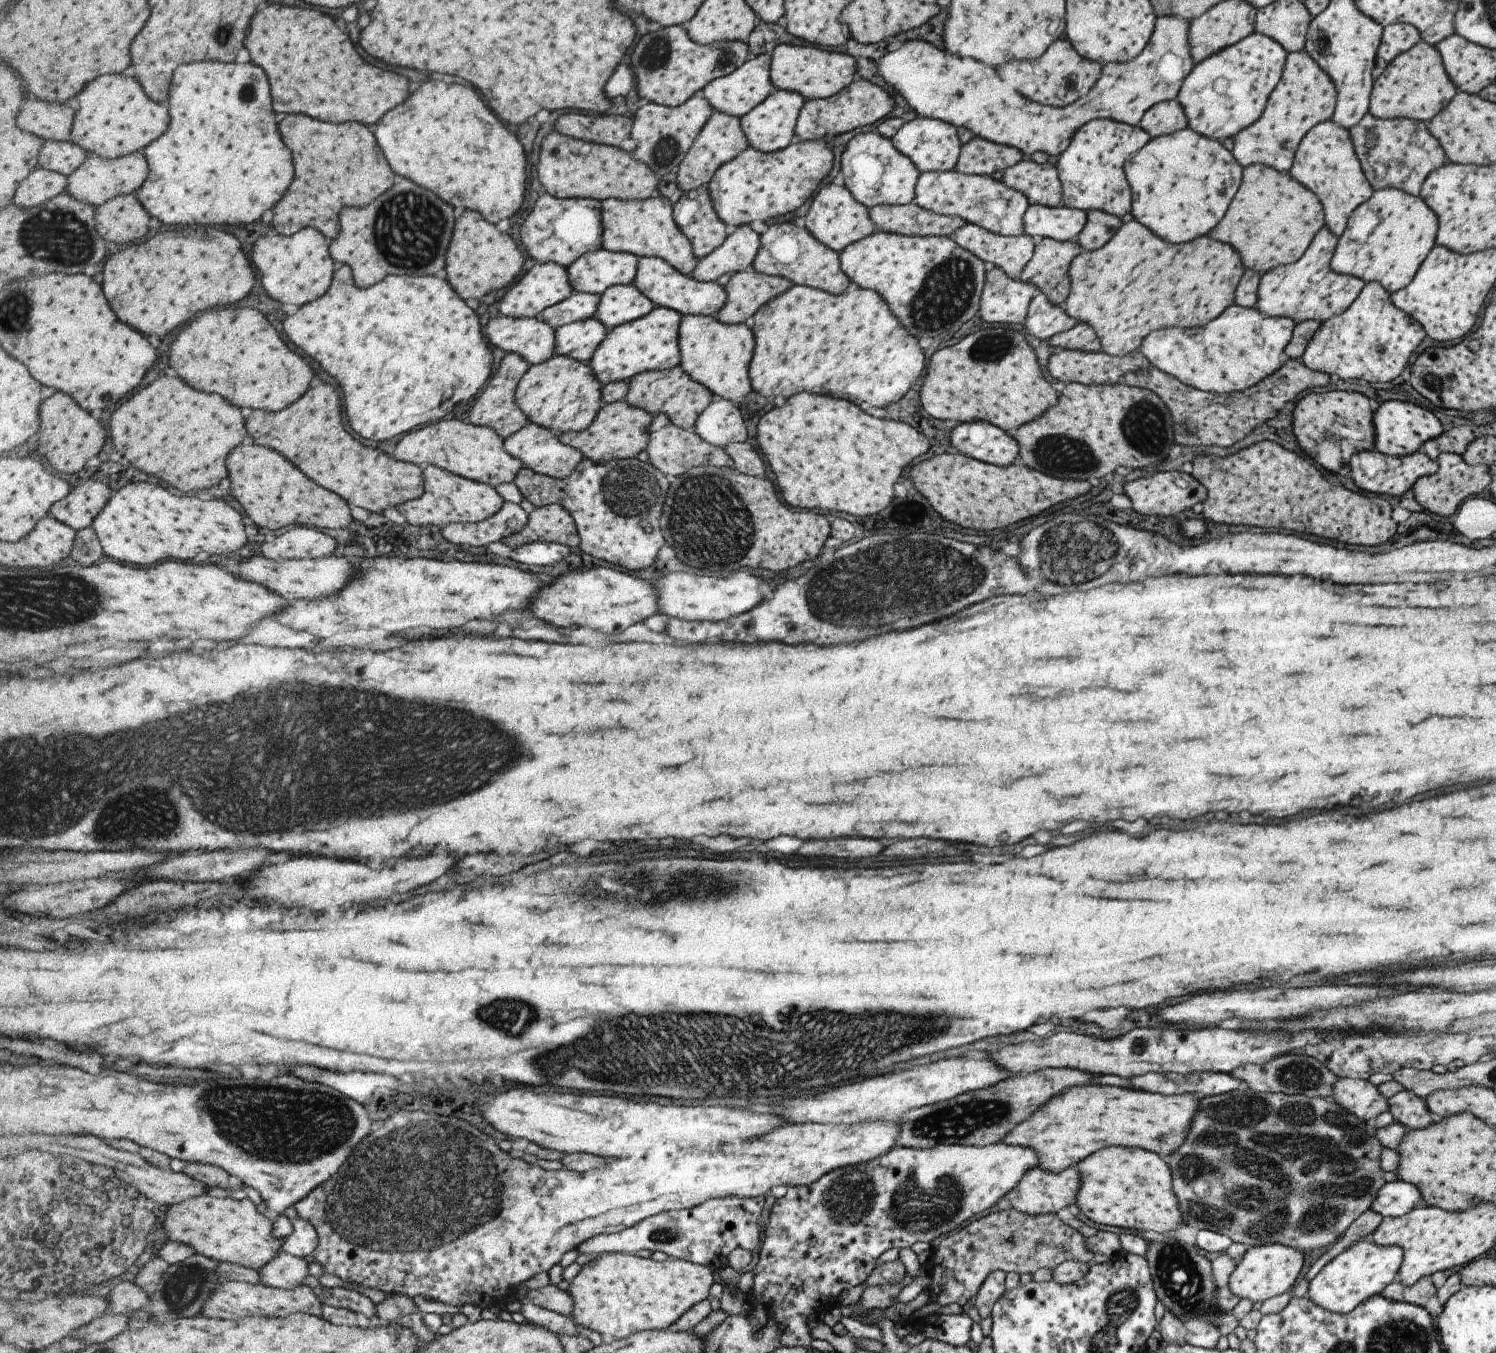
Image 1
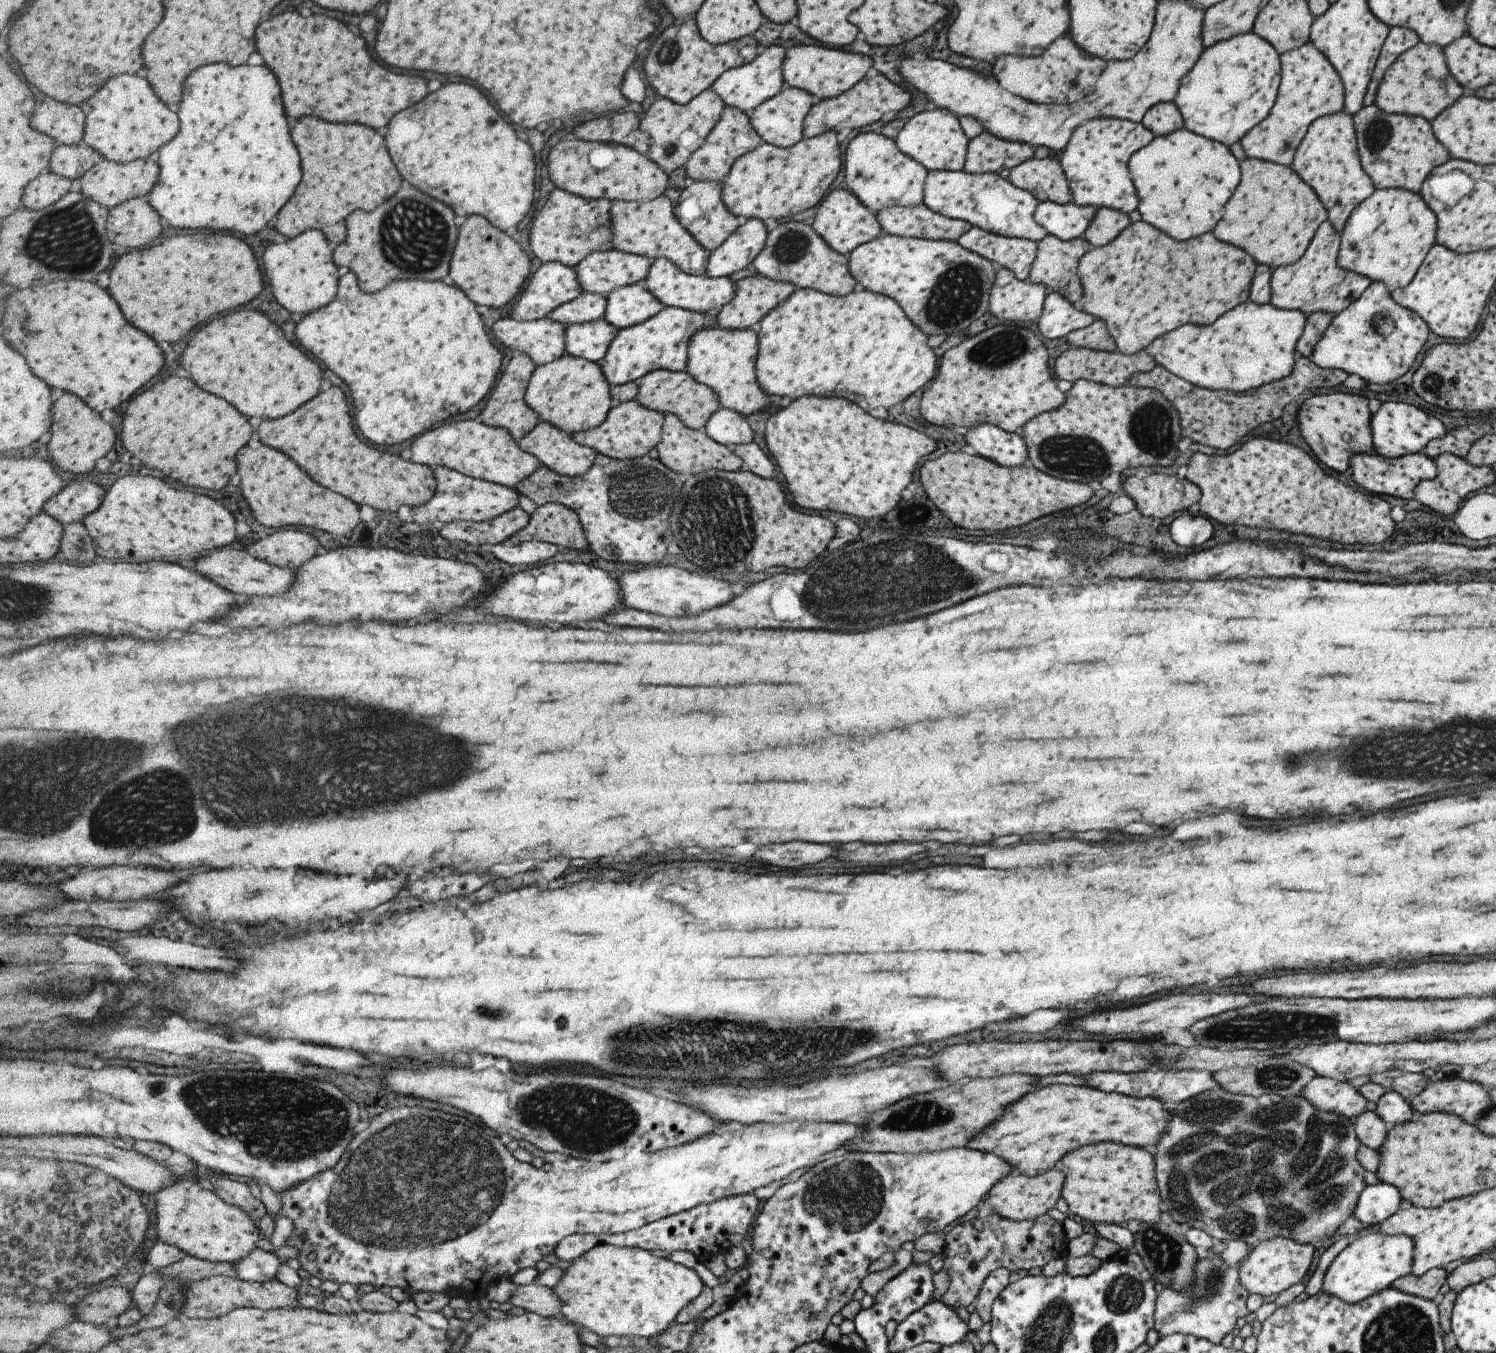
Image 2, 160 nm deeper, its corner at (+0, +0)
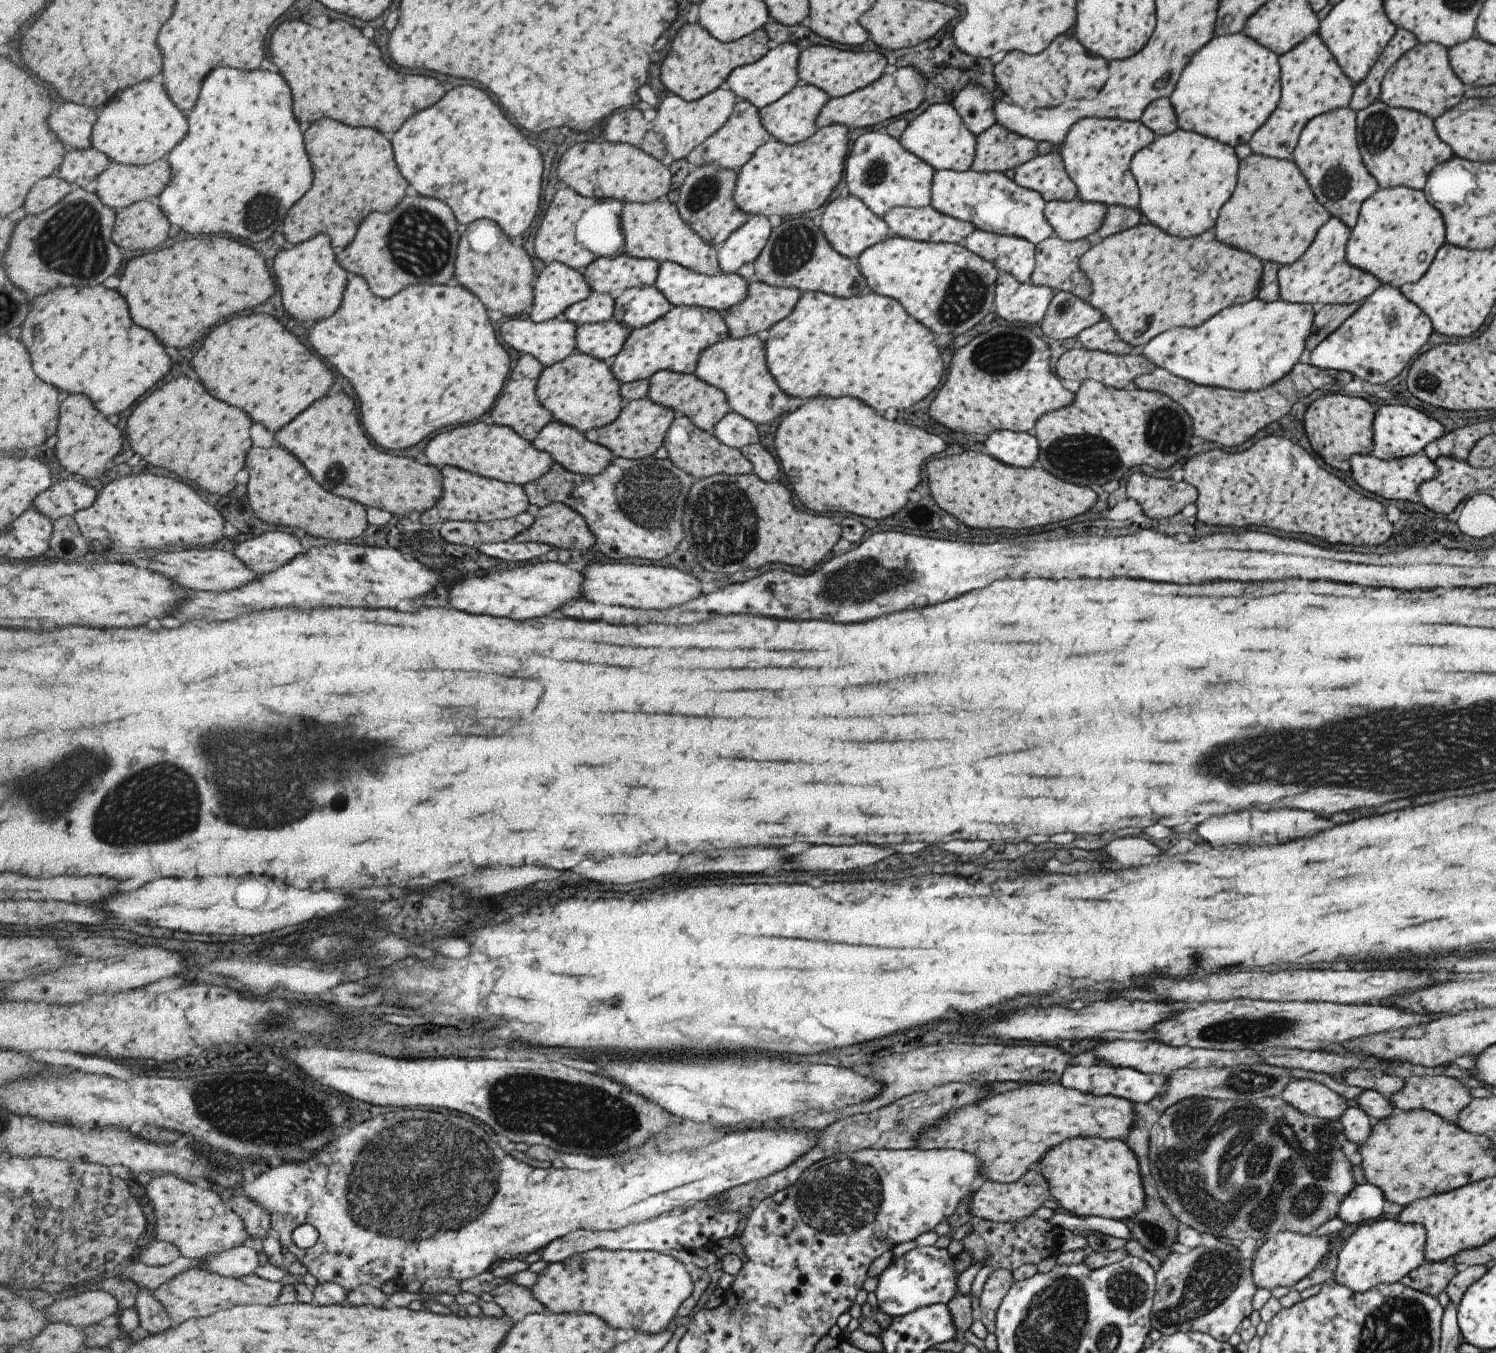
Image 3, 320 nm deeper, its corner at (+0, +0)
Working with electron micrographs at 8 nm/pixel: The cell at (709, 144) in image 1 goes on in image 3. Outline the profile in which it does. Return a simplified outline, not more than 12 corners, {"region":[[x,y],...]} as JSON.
{"region":[[739,100],[727,124],[687,157],[739,171],[773,138]]}

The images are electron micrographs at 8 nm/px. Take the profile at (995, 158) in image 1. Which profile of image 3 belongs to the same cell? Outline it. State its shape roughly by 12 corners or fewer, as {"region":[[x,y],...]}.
{"region":[[997,122],[975,136],[970,169],[1003,173],[1036,141]]}

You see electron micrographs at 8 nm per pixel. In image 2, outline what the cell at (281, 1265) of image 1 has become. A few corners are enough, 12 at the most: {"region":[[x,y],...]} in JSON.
{"region":[[266,1245],[234,1264],[237,1279],[277,1280],[285,1261]]}

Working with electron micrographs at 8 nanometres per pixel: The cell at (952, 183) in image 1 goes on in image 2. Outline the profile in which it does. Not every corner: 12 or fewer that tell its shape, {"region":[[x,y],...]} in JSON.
{"region":[[931,170],[922,204],[1037,243],[1037,200],[997,173]]}

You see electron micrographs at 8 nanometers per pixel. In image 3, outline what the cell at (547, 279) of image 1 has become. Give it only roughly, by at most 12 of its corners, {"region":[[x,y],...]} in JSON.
{"region":[[549,263],[535,281],[539,323],[593,292],[581,271]]}

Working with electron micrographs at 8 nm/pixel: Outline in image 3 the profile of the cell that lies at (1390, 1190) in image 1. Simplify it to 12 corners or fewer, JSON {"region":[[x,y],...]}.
{"region":[[1355,1185],[1341,1200],[1336,1218],[1345,1224],[1380,1218],[1377,1186]]}

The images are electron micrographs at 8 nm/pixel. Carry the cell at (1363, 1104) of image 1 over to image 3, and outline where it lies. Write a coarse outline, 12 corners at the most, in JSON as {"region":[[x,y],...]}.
{"region":[[1308,1079],[1288,1082],[1280,1098],[1301,1114],[1338,1119],[1343,1096]]}

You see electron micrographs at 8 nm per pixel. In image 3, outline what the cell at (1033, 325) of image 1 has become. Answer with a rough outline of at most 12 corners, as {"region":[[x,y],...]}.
{"region":[[1054,292],[1040,330],[1073,338],[1103,318],[1070,292]]}

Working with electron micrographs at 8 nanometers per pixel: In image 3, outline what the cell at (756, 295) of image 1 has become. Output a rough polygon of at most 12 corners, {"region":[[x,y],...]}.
{"region":[[749,284],[724,313],[730,336],[769,330],[794,310],[801,292]]}

